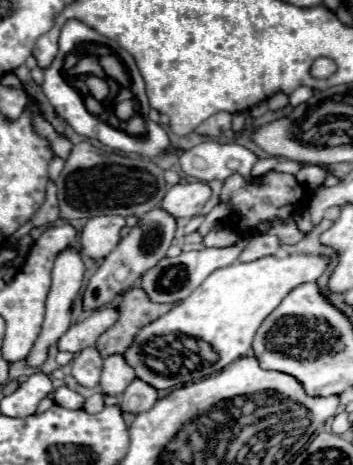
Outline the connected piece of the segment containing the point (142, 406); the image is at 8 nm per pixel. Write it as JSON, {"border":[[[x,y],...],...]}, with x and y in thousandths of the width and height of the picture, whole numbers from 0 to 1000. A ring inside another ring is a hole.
{"border":[[[380,815],[374,828],[346,845],[346,858],[340,858],[340,884],[351,888],[402,888],[402,884],[419,884],[442,871],[448,862],[448,841],[431,837],[419,824],[397,819],[397,815]]]}

